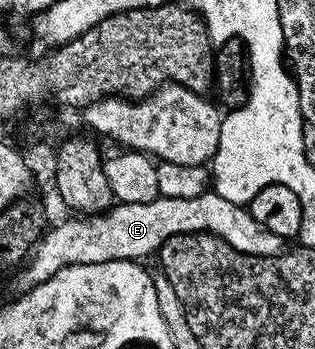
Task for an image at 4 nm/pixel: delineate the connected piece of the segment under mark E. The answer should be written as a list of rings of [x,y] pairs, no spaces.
[[[212,191],[197,193],[194,197],[162,195],[150,203],[118,202],[105,213],[70,218],[55,227],[50,226],[34,246],[28,263],[18,272],[18,290],[33,289],[67,266],[144,260],[143,257],[156,254],[161,245],[167,243],[167,239],[184,233],[210,233],[223,239],[223,243],[235,247],[235,251],[256,257],[274,257],[287,245],[286,238],[267,231],[267,227],[251,219],[246,206],[231,203],[231,199],[223,199],[223,195]]]

